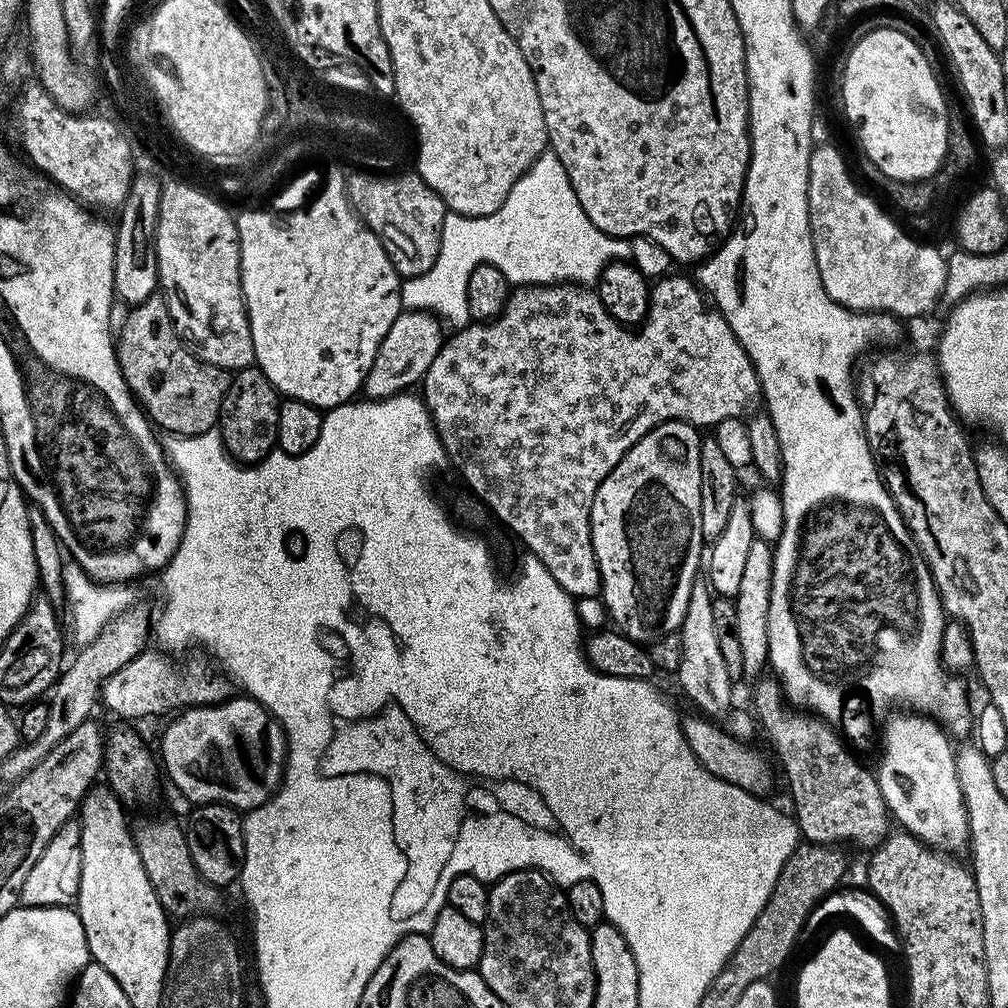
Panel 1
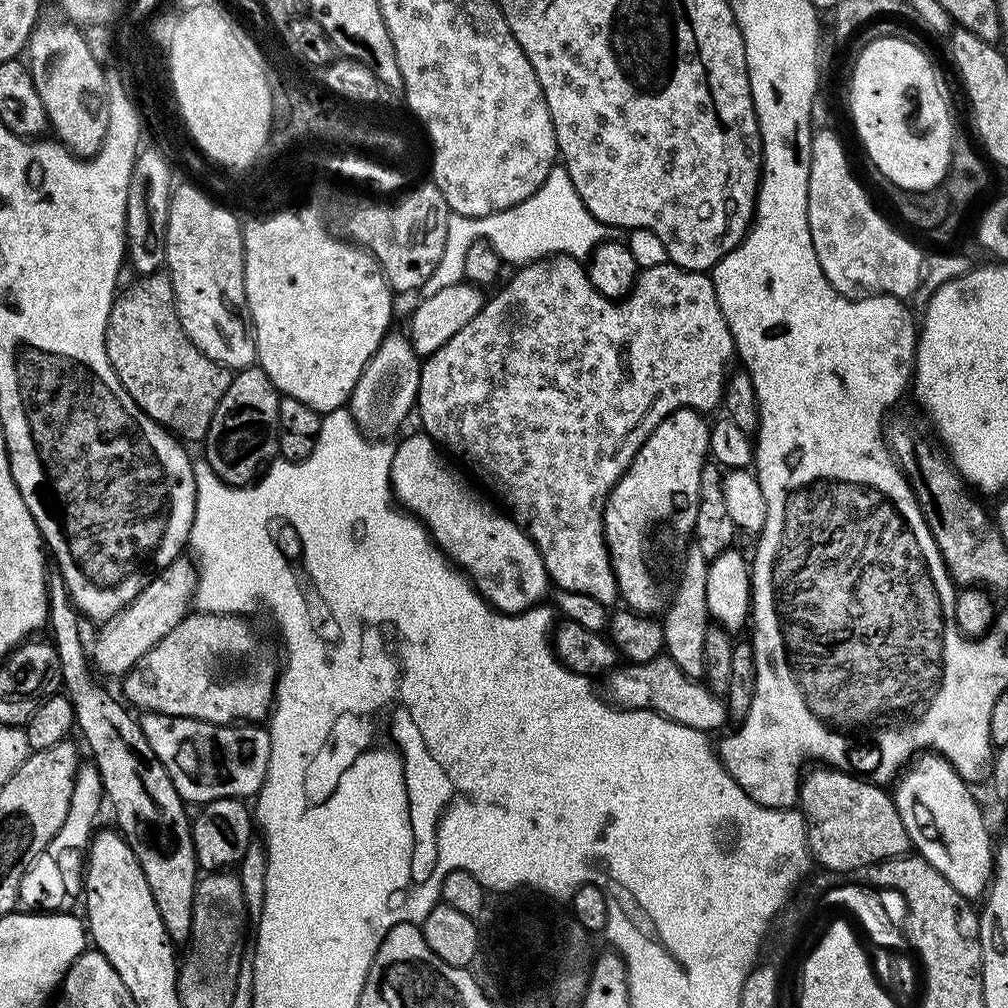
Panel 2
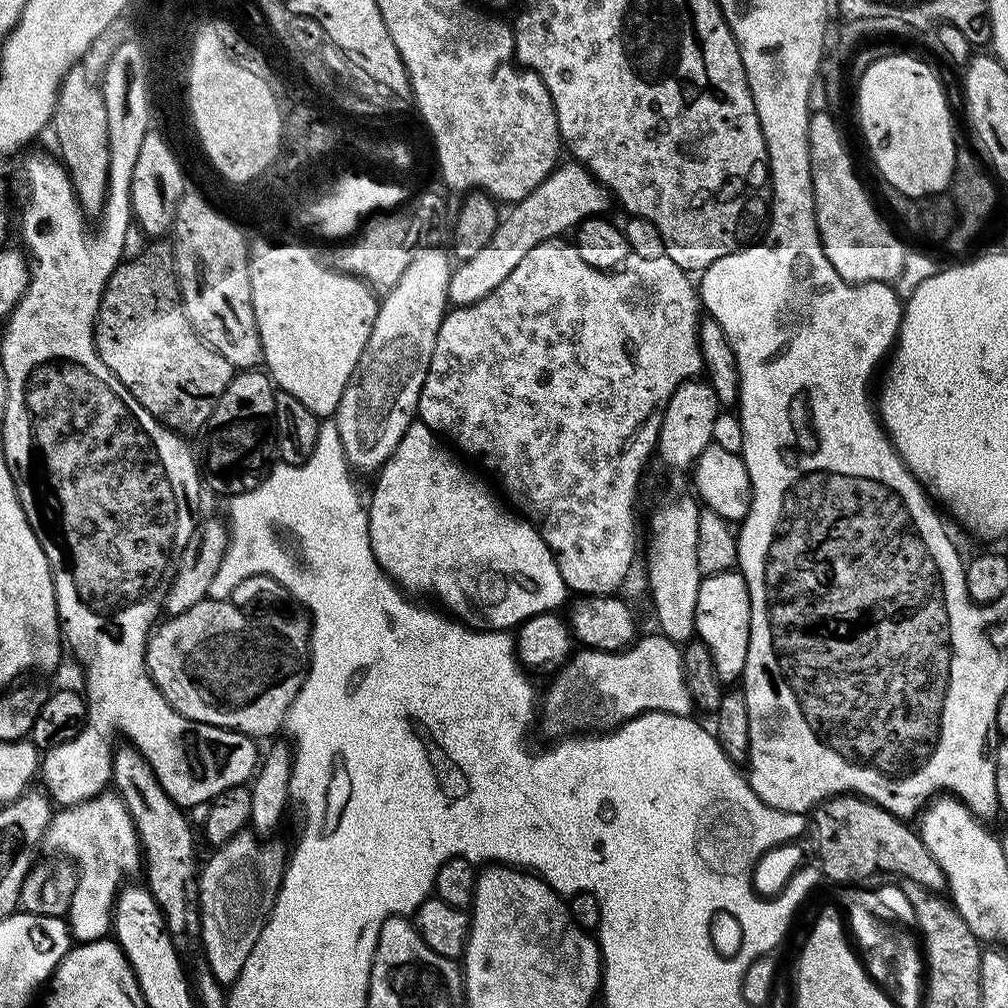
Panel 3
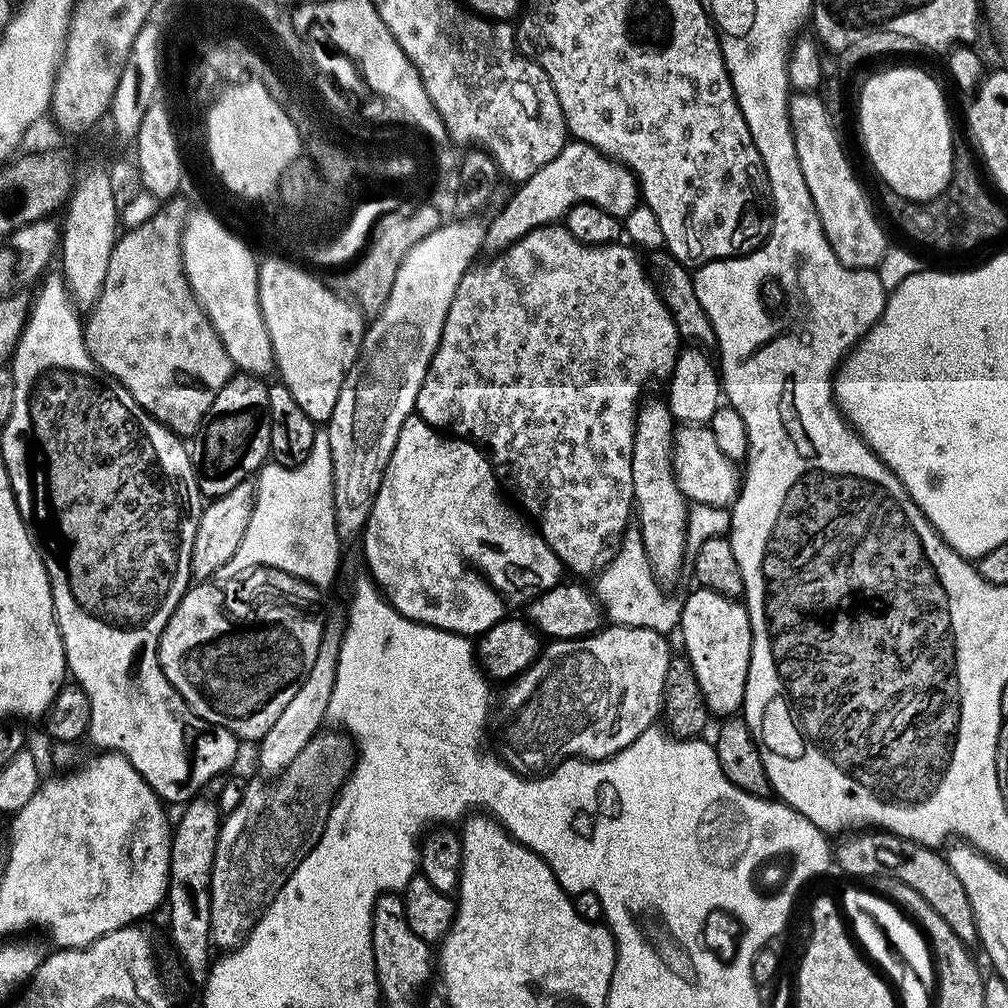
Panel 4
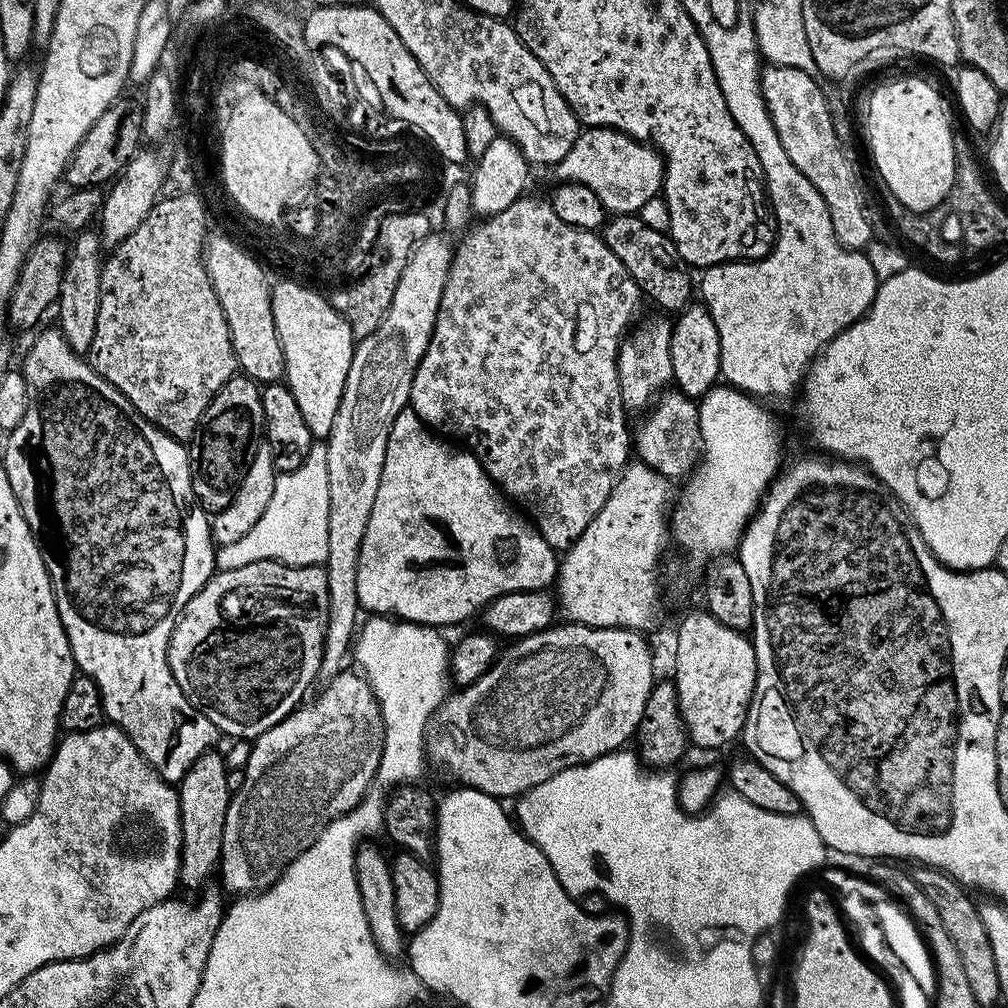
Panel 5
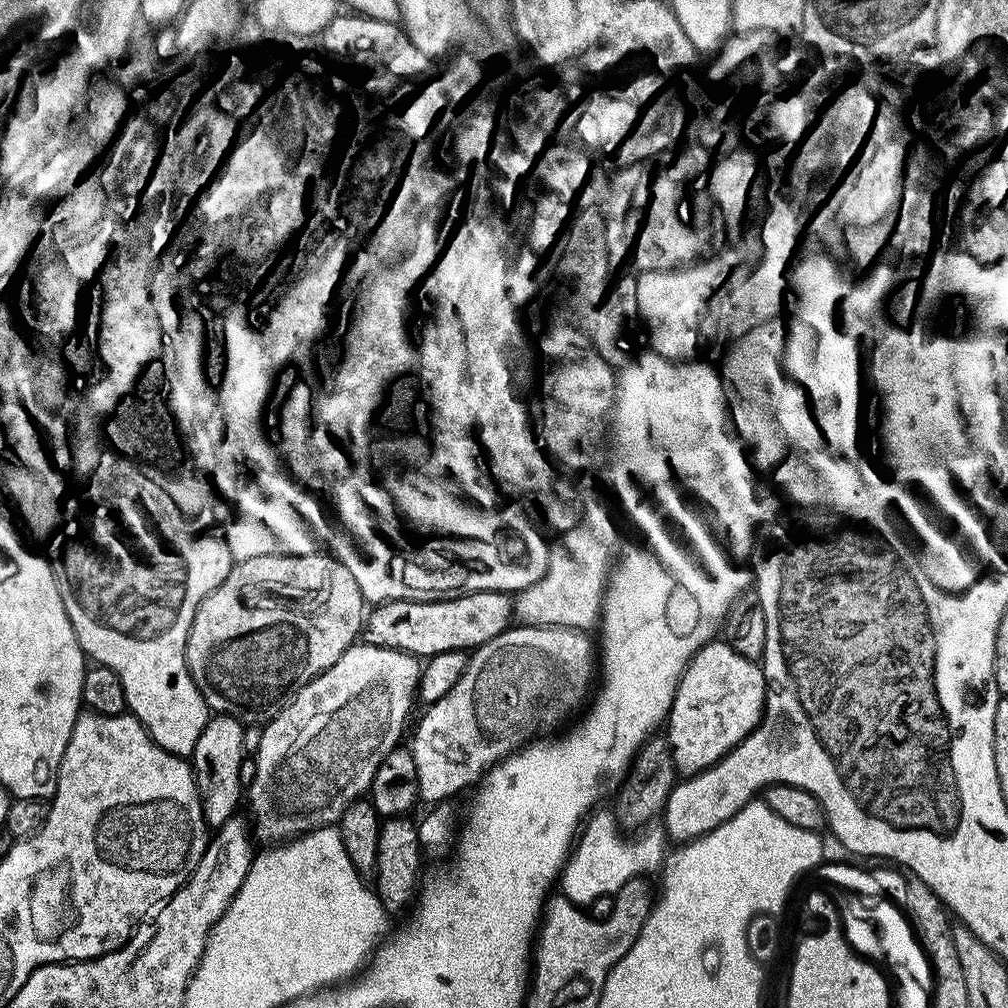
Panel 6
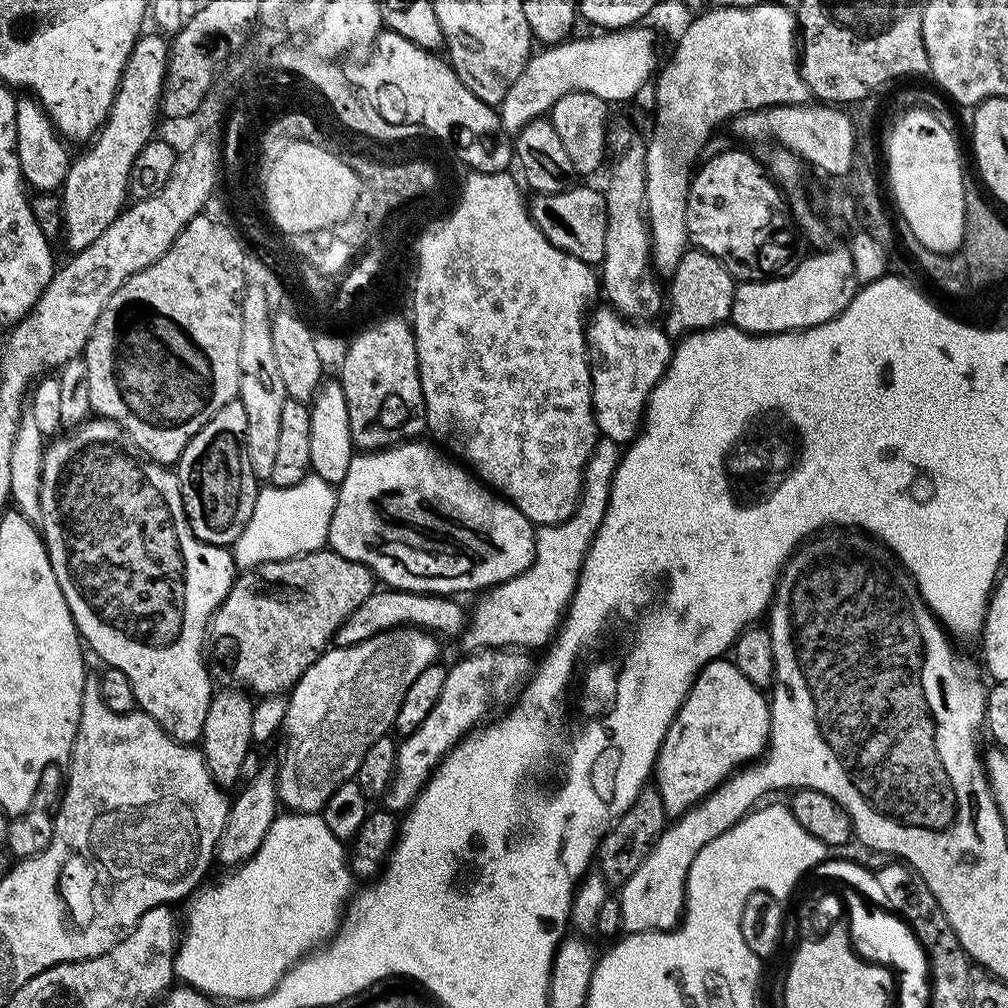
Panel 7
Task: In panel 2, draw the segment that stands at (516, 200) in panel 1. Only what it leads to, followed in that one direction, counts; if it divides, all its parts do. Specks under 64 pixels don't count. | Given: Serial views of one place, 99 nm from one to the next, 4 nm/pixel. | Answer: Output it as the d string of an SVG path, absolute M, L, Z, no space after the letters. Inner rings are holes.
M553 166L543 186L513 208L479 218L449 215L442 262L438 262L434 274L430 274L424 283L423 291L437 292L451 284L461 283L465 279L463 263L466 252L476 240L487 240L505 265L523 266L549 256L573 256L583 261L605 238L605 225L599 224L588 213L582 198L578 198L578 190L574 190L574 182L570 182L570 174L562 166Z

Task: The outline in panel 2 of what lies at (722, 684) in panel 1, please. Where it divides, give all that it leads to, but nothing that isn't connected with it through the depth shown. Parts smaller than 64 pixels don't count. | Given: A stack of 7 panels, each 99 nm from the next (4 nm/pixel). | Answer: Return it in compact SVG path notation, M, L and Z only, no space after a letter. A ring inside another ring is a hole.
M695 546L689 547L688 556L684 559L684 569L680 571L680 583L676 586L676 592L672 595L672 601L668 604L662 616L664 625L664 652L669 660L674 661L678 670L686 674L691 680L700 680L704 675L706 666L706 630L710 623L708 607L706 606L706 574L708 573L708 562Z

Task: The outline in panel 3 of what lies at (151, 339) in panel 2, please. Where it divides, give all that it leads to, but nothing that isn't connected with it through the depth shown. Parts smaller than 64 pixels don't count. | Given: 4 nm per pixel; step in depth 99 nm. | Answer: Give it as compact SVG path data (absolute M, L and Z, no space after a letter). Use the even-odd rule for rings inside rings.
M144 252L137 260L127 260L116 265L100 296L100 308L92 325L96 353L159 424L177 434L199 433L210 414L214 414L218 398L222 398L226 386L230 386L233 366L196 333L184 313L173 257L164 252Z

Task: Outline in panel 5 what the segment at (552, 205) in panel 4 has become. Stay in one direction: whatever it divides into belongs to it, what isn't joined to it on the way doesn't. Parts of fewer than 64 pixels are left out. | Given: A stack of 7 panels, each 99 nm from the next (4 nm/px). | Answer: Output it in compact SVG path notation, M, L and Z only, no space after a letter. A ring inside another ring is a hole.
M585 127L576 137L574 146L570 146L566 158L562 158L560 163L555 165L554 172L557 181L581 184L594 190L594 194L598 194L598 198L609 213L636 214L639 213L641 206L650 202L653 194L661 191L664 182L664 161L664 157L655 148L647 143L633 140L624 132L616 132L612 128Z

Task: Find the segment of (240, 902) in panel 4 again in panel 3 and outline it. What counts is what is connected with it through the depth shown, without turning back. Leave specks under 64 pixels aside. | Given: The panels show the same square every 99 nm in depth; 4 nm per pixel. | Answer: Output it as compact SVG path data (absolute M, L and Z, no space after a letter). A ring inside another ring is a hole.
M245 830L234 834L234 838L230 838L230 842L219 845L215 849L216 852L208 861L203 861L202 867L198 872L198 907L200 910L200 935L202 937L202 947L204 946L204 952L206 957L206 963L211 968L212 973L216 976L216 980L219 984L230 986L238 978L238 974L242 970L242 966L246 966L246 958L250 958L250 950L254 950L254 942L258 942L258 934L262 934L264 929L264 921L268 919L268 916L272 912L272 907L276 901L277 894L280 893L280 882L284 879L284 870L286 867L286 848L280 844L268 844L272 842L265 842L261 837L257 836L251 830Z

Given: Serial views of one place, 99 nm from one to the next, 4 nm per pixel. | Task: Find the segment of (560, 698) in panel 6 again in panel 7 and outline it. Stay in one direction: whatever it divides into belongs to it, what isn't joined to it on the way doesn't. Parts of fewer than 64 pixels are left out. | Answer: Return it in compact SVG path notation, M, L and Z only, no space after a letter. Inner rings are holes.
M515 647L486 648L465 655L465 660L448 668L442 694L438 694L434 710L426 714L426 722L399 741L396 773L382 797L383 807L387 811L400 814L411 808L413 800L432 777L441 760L481 723L479 720L491 710L492 703L506 699L525 683L534 668L534 660L527 654L527 651Z

